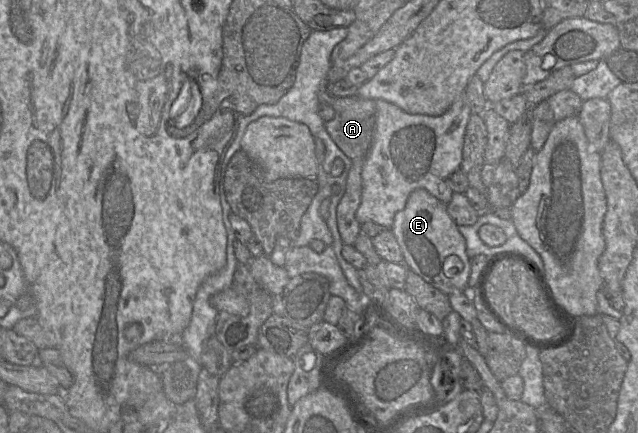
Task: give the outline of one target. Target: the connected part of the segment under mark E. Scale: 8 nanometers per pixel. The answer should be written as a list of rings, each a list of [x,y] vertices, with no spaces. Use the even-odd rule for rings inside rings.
[[[425,189],[413,191],[405,208],[395,214],[392,232],[400,246],[403,263],[408,270],[448,296],[454,292],[468,291],[471,262],[466,253],[466,241],[459,232],[458,225],[449,216],[446,204]],[[451,255],[459,257],[463,267],[453,278],[448,278],[443,266],[446,258]]]

